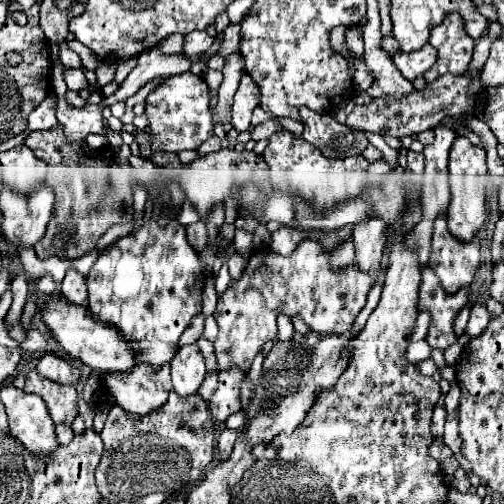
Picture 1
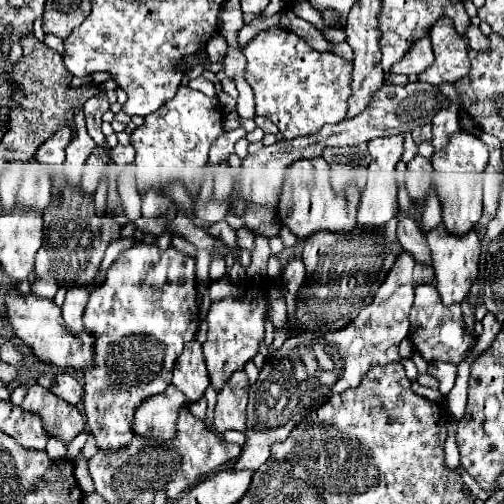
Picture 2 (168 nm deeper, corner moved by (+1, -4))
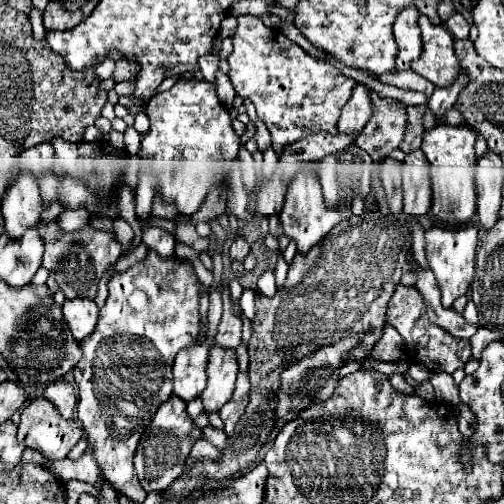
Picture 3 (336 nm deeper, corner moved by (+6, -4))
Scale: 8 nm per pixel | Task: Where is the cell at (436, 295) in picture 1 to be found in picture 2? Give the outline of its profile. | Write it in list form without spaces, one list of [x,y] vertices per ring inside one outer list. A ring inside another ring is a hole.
[[[421,284],[415,288],[415,302],[411,308],[411,332],[409,332],[409,340],[413,342],[415,350],[427,360],[427,362],[451,362],[451,364],[459,364],[467,358],[467,354],[471,352],[471,348],[475,346],[477,340],[473,340],[473,336],[465,330],[465,322],[461,316],[461,308],[459,304],[455,306],[443,306],[435,286],[431,284]]]

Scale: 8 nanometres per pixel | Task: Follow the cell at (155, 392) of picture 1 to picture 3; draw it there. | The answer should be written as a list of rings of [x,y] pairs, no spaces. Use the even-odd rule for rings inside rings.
[[[170,396],[166,402],[160,404],[150,420],[150,426],[144,430],[134,454],[134,468],[146,492],[160,492],[180,476],[192,444],[200,436],[202,430],[192,422],[188,412],[184,416],[184,400],[180,400],[178,396]]]

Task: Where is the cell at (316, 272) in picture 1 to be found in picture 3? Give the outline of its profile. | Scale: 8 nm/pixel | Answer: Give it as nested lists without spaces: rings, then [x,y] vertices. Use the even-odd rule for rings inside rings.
[[[214,344],[208,356],[208,384],[200,394],[206,412],[218,412],[232,396],[238,374],[238,362],[232,348]]]

